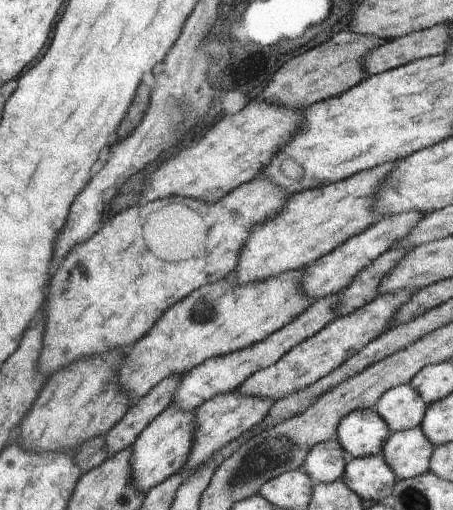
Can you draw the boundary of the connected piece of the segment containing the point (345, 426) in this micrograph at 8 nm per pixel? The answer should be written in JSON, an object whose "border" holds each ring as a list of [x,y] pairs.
{"border":[[[375,409],[355,410],[346,415],[338,424],[336,437],[342,450],[348,458],[364,458],[374,456],[382,452],[383,444],[386,438],[390,436],[388,424],[382,420],[382,416]]]}

